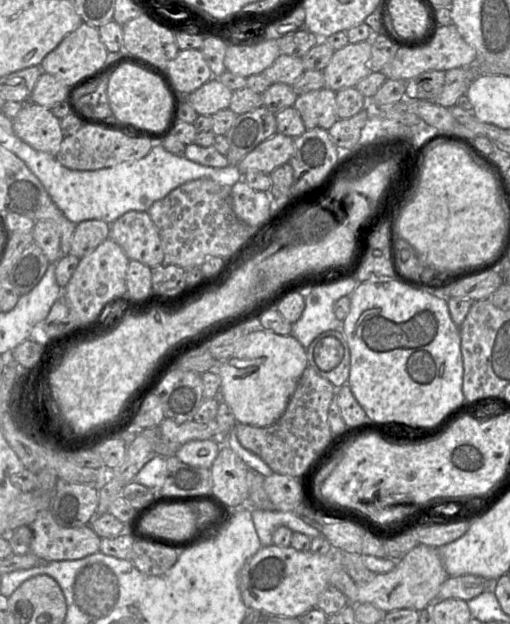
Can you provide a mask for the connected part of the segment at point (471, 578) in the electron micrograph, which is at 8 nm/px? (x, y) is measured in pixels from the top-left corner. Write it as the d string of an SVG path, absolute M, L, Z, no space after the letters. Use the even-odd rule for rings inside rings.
M475 575L448 576L440 588L438 600L461 599L469 601L487 589L491 589L494 582Z

